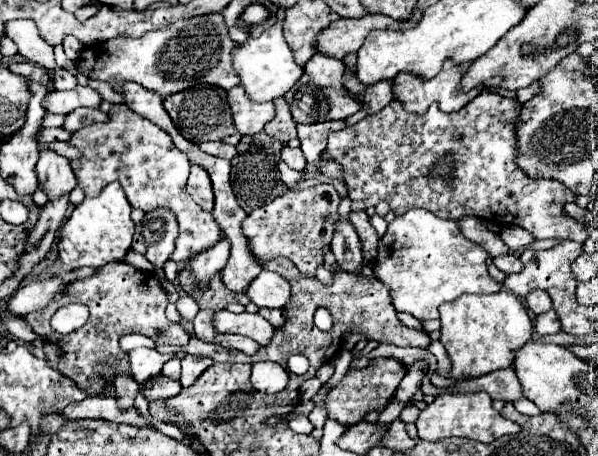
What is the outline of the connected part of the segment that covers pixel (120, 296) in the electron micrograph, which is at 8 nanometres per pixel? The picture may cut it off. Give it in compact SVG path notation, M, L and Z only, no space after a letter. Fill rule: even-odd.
M123 261L107 263L99 268L99 283L89 283L89 299L79 299L79 303L89 307L89 321L83 325L83 331L77 331L77 335L61 335L55 333L49 325L53 313L29 313L25 315L25 323L43 339L55 343L63 351L63 359L57 365L57 369L63 375L69 375L81 389L97 393L107 383L101 383L101 379L93 379L93 363L99 363L101 359L109 359L109 363L121 363L125 371L129 371L127 355L119 347L119 337L123 333L141 333L149 335L153 341L161 341L163 345L175 345L185 347L189 343L189 333L183 329L181 323L173 323L165 315L165 307L169 303L167 293L157 279L155 273L145 273L129 263Z

